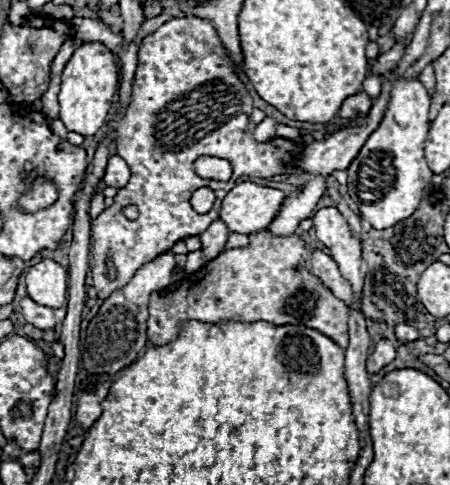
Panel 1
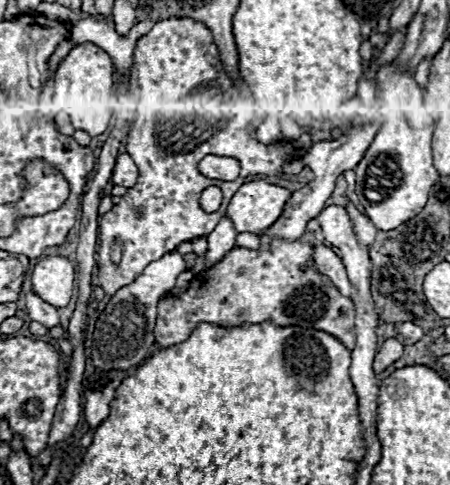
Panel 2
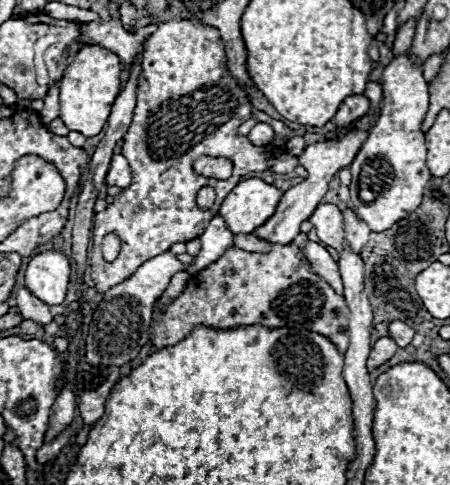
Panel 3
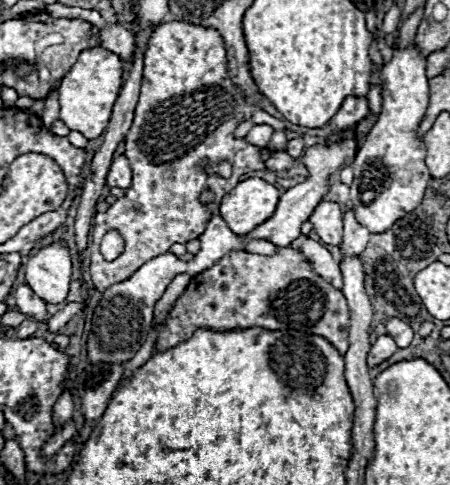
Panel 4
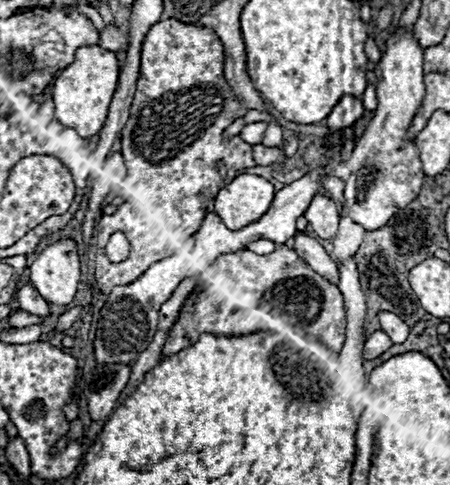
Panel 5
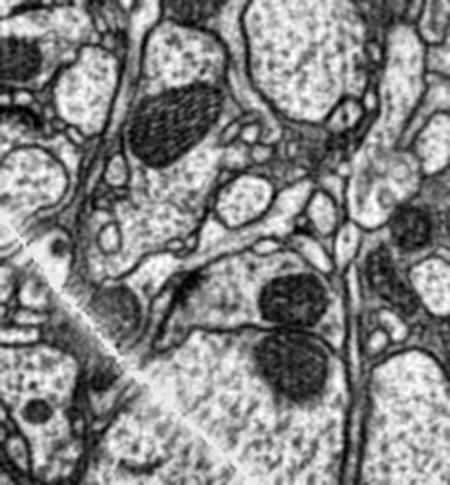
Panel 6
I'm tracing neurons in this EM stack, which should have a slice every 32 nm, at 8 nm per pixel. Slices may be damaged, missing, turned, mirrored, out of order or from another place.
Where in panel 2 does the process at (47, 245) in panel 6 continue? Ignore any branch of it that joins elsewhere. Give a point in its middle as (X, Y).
(54, 279)

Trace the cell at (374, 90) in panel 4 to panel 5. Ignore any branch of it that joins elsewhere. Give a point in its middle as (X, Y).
(369, 98)

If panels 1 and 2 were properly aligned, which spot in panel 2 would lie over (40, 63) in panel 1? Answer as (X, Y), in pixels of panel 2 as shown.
(33, 63)

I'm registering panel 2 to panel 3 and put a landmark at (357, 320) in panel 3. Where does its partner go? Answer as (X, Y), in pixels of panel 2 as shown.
(364, 320)

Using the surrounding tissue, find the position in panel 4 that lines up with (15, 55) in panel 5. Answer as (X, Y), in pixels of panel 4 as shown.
(20, 58)

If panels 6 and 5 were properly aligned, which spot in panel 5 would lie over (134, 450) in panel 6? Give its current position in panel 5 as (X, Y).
(135, 449)

